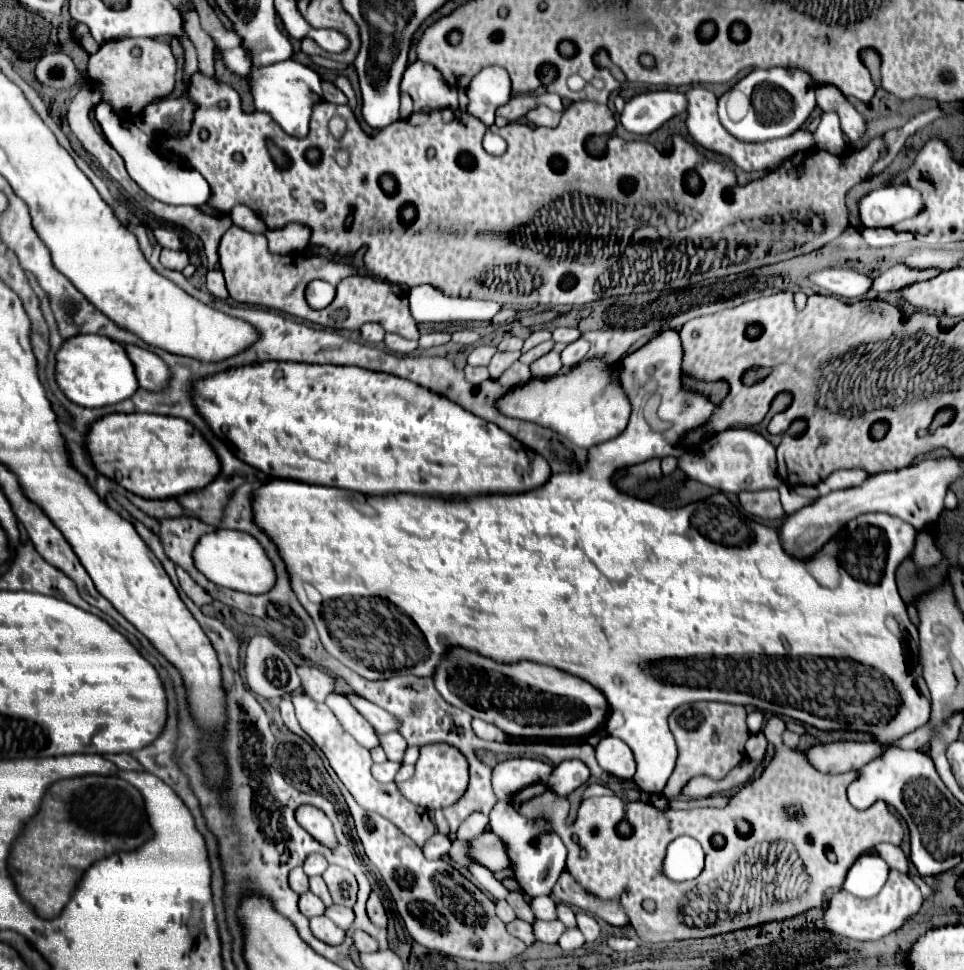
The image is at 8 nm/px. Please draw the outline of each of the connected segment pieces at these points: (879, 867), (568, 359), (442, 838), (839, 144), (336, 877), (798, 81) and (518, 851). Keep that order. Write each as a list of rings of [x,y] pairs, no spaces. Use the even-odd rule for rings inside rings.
[[[864,854],[850,868],[844,890],[848,890],[856,898],[872,898],[876,896],[888,878],[888,864],[878,854]]]
[[[584,338],[568,344],[568,346],[562,350],[562,364],[568,366],[568,368],[574,366],[574,364],[578,364],[580,360],[586,358],[588,348],[590,348],[590,344],[588,344],[588,340],[584,340]]]
[[[436,832],[434,838],[432,838],[422,850],[424,850],[426,858],[430,858],[430,860],[438,860],[438,858],[442,858],[442,856],[448,854],[450,846],[452,846],[450,836],[446,836],[446,834],[438,834],[438,832]]]
[[[822,112],[820,124],[814,132],[814,140],[818,142],[818,148],[840,154],[840,150],[846,146],[846,142],[844,142],[844,134],[840,130],[840,120],[838,120],[836,112]]]
[[[330,866],[326,872],[324,872],[324,882],[334,898],[334,904],[340,904],[340,906],[348,906],[352,908],[354,902],[356,902],[356,892],[358,892],[358,884],[356,884],[356,878],[346,870],[346,868],[340,868],[340,866]]]
[[[784,68],[752,70],[732,90],[728,90],[718,98],[720,122],[732,136],[744,142],[764,142],[772,138],[786,138],[796,130],[800,130],[804,120],[816,108],[816,94],[810,80],[812,78],[800,70],[784,70]],[[738,94],[746,98],[746,108],[742,108],[744,112],[742,118],[736,118],[734,112],[730,112],[730,100]]]
[[[496,802],[492,812],[490,812],[490,830],[504,842],[504,848],[508,850],[510,862],[512,862],[512,872],[514,880],[520,884],[522,892],[528,898],[536,896],[548,896],[552,892],[552,886],[558,880],[560,870],[564,870],[567,859],[567,849],[561,838],[556,834],[548,832],[540,824],[530,824],[524,816],[516,814],[510,802]],[[530,842],[534,848],[530,848]]]

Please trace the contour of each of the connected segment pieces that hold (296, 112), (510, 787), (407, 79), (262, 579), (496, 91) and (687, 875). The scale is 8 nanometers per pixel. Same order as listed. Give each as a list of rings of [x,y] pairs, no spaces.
[[[284,60],[284,62],[272,64],[272,66],[264,66],[264,68],[252,68],[248,80],[252,86],[256,110],[266,112],[290,136],[304,138],[308,134],[312,104],[316,104],[323,97],[322,79],[314,70],[310,70],[308,66],[298,64],[294,60]]]
[[[510,758],[492,770],[492,788],[498,800],[510,800],[518,790],[536,782],[546,784],[552,774],[552,766],[534,758]]]
[[[420,60],[406,66],[402,82],[400,82],[400,92],[410,94],[416,112],[458,108],[456,90],[450,90],[440,70]]]
[[[214,530],[210,534],[204,534],[200,538],[200,542],[196,544],[194,550],[194,562],[196,568],[214,584],[224,586],[224,588],[232,588],[232,590],[240,590],[240,592],[248,592],[248,594],[266,594],[274,588],[276,584],[276,570],[272,560],[268,558],[268,554],[264,552],[262,544],[240,530]]]
[[[491,66],[480,70],[468,90],[468,112],[480,118],[486,126],[494,124],[494,114],[510,98],[510,78],[504,68]]]
[[[676,838],[668,846],[664,874],[676,882],[696,878],[704,868],[702,846],[694,838]]]

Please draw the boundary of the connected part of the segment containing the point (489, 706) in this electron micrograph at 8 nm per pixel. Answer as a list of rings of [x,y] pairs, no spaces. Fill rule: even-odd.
[[[460,646],[448,648],[436,674],[436,690],[444,700],[472,718],[498,726],[508,736],[520,738],[578,738],[596,732],[608,714],[604,694],[568,672],[536,662],[492,662]]]

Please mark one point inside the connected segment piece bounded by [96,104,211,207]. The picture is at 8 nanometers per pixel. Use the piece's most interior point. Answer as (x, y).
(165, 180)

